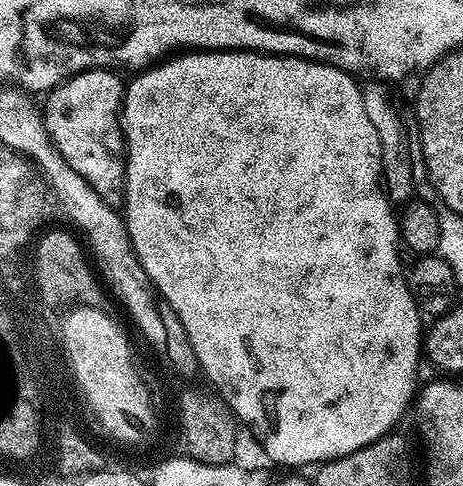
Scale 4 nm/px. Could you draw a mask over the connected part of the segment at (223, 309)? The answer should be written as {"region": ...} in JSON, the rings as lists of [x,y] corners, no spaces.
{"region":[[[213,50],[213,51],[210,51],[210,52],[183,52],[183,53],[180,53],[180,54],[179,54],[179,55],[178,55],[178,56],[171,56],[171,57],[168,57],[168,58],[167,58],[167,59],[166,59],[166,60],[163,60],[163,61],[160,61],[160,62],[159,62],[159,63],[158,63],[158,64],[155,64],[155,65],[152,65],[152,66],[151,66],[151,67],[150,67],[150,68],[147,68],[147,69],[144,69],[144,70],[143,70],[143,71],[142,71],[142,72],[139,72],[139,73],[136,73],[136,74],[135,74],[135,75],[134,75],[134,77],[132,77],[132,78],[135,78],[135,79],[133,79],[133,80],[132,80],[132,82],[130,82],[130,81],[128,81],[128,82],[127,82],[127,83],[126,83],[126,86],[125,86],[125,89],[124,89],[124,92],[123,92],[123,104],[122,104],[122,107],[121,107],[121,125],[122,125],[122,127],[123,127],[123,141],[124,141],[124,143],[125,143],[125,157],[126,157],[126,160],[127,160],[127,176],[126,176],[126,179],[125,179],[125,221],[126,221],[126,224],[127,224],[127,231],[128,231],[128,232],[129,232],[129,236],[130,236],[130,237],[131,237],[131,243],[132,243],[132,244],[133,244],[133,248],[134,248],[134,249],[135,249],[135,255],[137,255],[137,257],[139,257],[139,263],[141,263],[141,264],[142,264],[142,266],[143,266],[143,267],[144,267],[144,268],[145,268],[145,272],[146,272],[146,273],[147,273],[147,275],[148,275],[148,276],[149,276],[149,280],[150,280],[150,281],[151,281],[151,282],[152,282],[152,283],[153,283],[153,285],[154,285],[154,286],[155,286],[155,289],[156,289],[156,290],[158,290],[158,291],[159,291],[159,294],[160,294],[160,295],[161,295],[161,297],[162,297],[162,298],[165,298],[165,299],[166,299],[166,300],[167,300],[167,302],[168,302],[168,304],[170,304],[170,306],[171,306],[171,307],[172,307],[172,308],[173,308],[173,312],[177,312],[177,316],[178,316],[178,317],[179,317],[179,319],[180,319],[180,320],[181,320],[181,324],[182,324],[182,325],[183,325],[183,327],[184,327],[184,328],[185,328],[185,332],[186,332],[186,333],[187,333],[187,339],[188,339],[188,340],[190,340],[190,342],[191,342],[191,343],[192,343],[192,344],[193,344],[193,352],[194,352],[194,353],[195,353],[195,360],[196,360],[196,363],[197,363],[197,366],[198,366],[198,369],[199,369],[199,370],[200,370],[200,371],[201,371],[201,370],[202,370],[202,369],[203,369],[203,374],[204,374],[204,376],[205,376],[205,377],[207,377],[207,378],[208,378],[208,380],[209,380],[209,381],[211,381],[211,382],[212,382],[212,383],[211,383],[211,382],[208,382],[208,383],[210,383],[210,385],[211,385],[211,386],[212,386],[212,387],[214,387],[214,389],[215,389],[215,390],[216,390],[216,391],[217,391],[217,393],[218,393],[218,395],[219,395],[219,397],[220,397],[220,398],[222,398],[222,399],[223,399],[223,401],[224,401],[224,402],[226,402],[226,403],[227,403],[227,407],[228,407],[228,408],[229,408],[229,409],[231,409],[231,410],[232,410],[232,411],[233,411],[233,413],[234,413],[234,414],[235,414],[235,417],[236,417],[236,418],[238,418],[238,419],[239,419],[239,421],[240,421],[240,423],[242,423],[242,425],[243,425],[243,426],[244,426],[244,427],[246,427],[246,429],[247,429],[247,426],[248,426],[248,428],[249,428],[249,429],[251,429],[251,430],[252,430],[252,432],[253,432],[253,433],[255,433],[255,438],[256,438],[256,440],[257,440],[257,441],[259,441],[259,442],[260,442],[260,444],[261,444],[261,445],[263,445],[263,450],[264,450],[264,452],[265,452],[265,453],[267,453],[267,454],[268,454],[268,456],[269,456],[269,457],[271,457],[271,458],[272,458],[272,460],[273,460],[273,461],[275,461],[275,462],[276,462],[276,464],[277,464],[277,465],[279,465],[279,466],[291,466],[291,467],[287,467],[287,468],[299,468],[299,467],[295,467],[295,466],[307,466],[307,465],[309,465],[309,464],[310,464],[310,462],[315,462],[315,463],[314,463],[314,464],[322,464],[322,463],[325,463],[325,462],[329,462],[329,461],[332,461],[332,460],[334,460],[334,459],[336,459],[336,458],[340,458],[340,457],[341,457],[341,456],[345,456],[345,455],[346,455],[346,454],[352,454],[352,453],[353,453],[353,452],[357,452],[357,451],[358,451],[358,450],[360,450],[360,449],[361,449],[361,448],[365,448],[365,447],[366,447],[366,446],[368,446],[368,444],[370,444],[370,442],[375,442],[375,441],[377,441],[377,439],[379,439],[379,438],[382,438],[382,437],[383,437],[383,435],[385,435],[385,434],[390,434],[390,433],[392,433],[392,431],[394,431],[394,430],[395,430],[395,429],[396,429],[396,427],[398,427],[398,426],[395,426],[395,425],[397,425],[397,424],[398,424],[398,422],[399,422],[399,417],[401,417],[401,416],[402,416],[402,414],[403,414],[403,413],[405,413],[405,412],[406,412],[406,410],[407,410],[407,405],[409,405],[409,404],[410,404],[410,402],[411,402],[411,405],[412,405],[412,402],[413,402],[413,399],[414,399],[414,398],[415,398],[415,397],[416,397],[416,394],[417,394],[417,386],[416,386],[416,390],[415,390],[415,373],[417,373],[417,372],[418,372],[418,370],[419,370],[419,354],[420,354],[420,358],[421,358],[421,339],[422,339],[422,338],[423,338],[423,337],[424,337],[424,334],[425,334],[425,326],[422,326],[422,324],[421,324],[421,323],[419,323],[419,306],[420,306],[420,303],[419,303],[419,302],[418,302],[418,301],[417,301],[417,299],[416,299],[416,297],[415,297],[415,295],[414,295],[414,294],[412,294],[412,292],[411,292],[411,287],[410,287],[410,286],[408,286],[408,284],[407,284],[407,274],[406,274],[406,273],[405,273],[405,266],[402,266],[402,264],[401,264],[401,263],[399,263],[399,250],[400,250],[400,251],[401,251],[401,239],[400,239],[400,236],[399,236],[399,223],[398,223],[398,221],[397,221],[397,214],[394,214],[394,212],[393,212],[393,211],[391,211],[391,209],[393,209],[393,206],[392,206],[392,203],[391,203],[391,202],[390,202],[390,201],[389,201],[389,199],[388,199],[388,197],[387,197],[387,195],[386,195],[386,193],[385,193],[385,191],[384,191],[384,188],[383,188],[383,183],[382,183],[382,181],[381,181],[381,179],[382,179],[382,177],[383,177],[383,165],[382,165],[382,164],[381,164],[381,140],[377,140],[377,131],[375,131],[375,130],[374,130],[374,128],[373,128],[373,124],[372,124],[372,122],[370,122],[370,121],[369,121],[369,115],[368,115],[368,114],[366,114],[366,112],[365,112],[365,104],[364,104],[364,103],[363,103],[363,91],[362,91],[362,89],[361,89],[361,86],[360,86],[360,83],[359,83],[359,82],[358,82],[358,81],[356,81],[356,79],[355,79],[355,78],[354,78],[354,77],[352,77],[352,75],[350,75],[350,74],[347,74],[347,73],[346,73],[346,72],[344,72],[344,71],[343,71],[343,70],[338,70],[338,69],[337,69],[337,68],[336,68],[336,67],[335,67],[335,66],[327,66],[327,65],[326,65],[326,64],[324,64],[324,62],[312,62],[312,61],[311,61],[311,59],[309,59],[309,58],[296,58],[296,57],[294,57],[294,56],[272,56],[272,55],[269,55],[269,54],[264,54],[264,53],[262,53],[262,52],[236,52],[236,51],[234,51],[234,50]]]}

